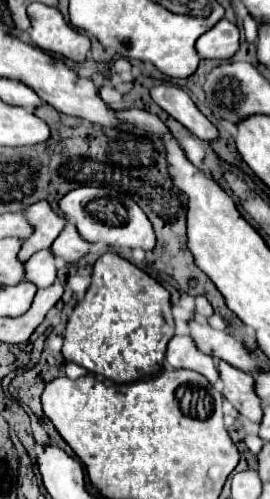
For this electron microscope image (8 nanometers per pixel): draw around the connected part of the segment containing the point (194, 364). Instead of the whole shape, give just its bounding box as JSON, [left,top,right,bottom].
[166,335,218,385]

